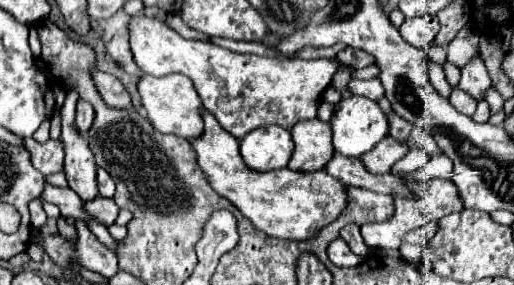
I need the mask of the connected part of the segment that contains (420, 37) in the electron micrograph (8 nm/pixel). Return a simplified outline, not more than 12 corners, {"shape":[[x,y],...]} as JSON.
{"shape":[[437,16],[407,18],[401,36],[429,50],[439,32]]}

